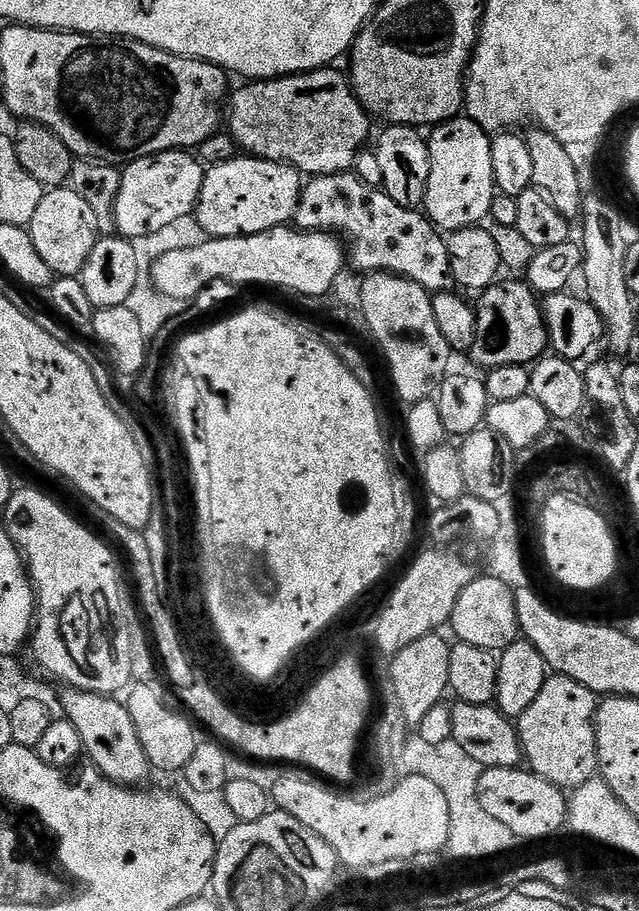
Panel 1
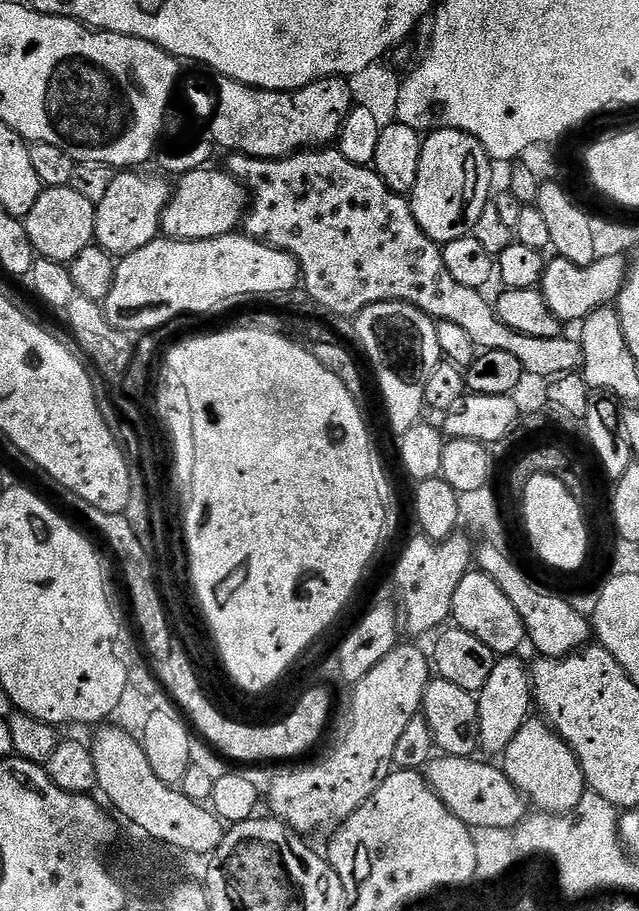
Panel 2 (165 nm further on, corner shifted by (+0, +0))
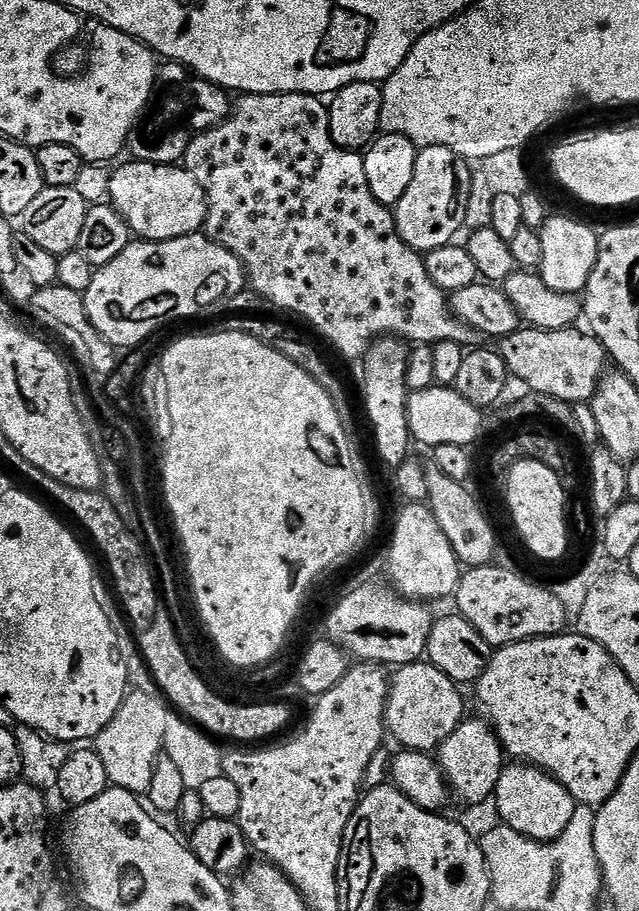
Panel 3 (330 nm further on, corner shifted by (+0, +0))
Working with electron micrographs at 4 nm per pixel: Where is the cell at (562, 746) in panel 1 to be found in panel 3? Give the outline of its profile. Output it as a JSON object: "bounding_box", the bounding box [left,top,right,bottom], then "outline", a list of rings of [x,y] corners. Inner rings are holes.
{"bounding_box":[494,762,577,842],"outline":[[[512,762],[504,767],[498,778],[494,793],[499,823],[510,830],[516,830],[531,840],[547,842],[558,838],[570,826],[577,808],[576,799],[568,793],[566,786],[553,778],[552,773],[542,768],[533,768],[527,762]]]}

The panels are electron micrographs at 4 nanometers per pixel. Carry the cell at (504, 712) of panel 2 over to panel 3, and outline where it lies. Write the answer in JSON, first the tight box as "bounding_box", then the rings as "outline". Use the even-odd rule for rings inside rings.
{"bounding_box":[438,718,506,804],"outline":[[[483,718],[465,719],[457,726],[454,734],[440,743],[438,763],[444,771],[447,787],[452,788],[468,804],[480,804],[491,797],[498,786],[498,778],[506,766],[506,753],[491,724]]]}

